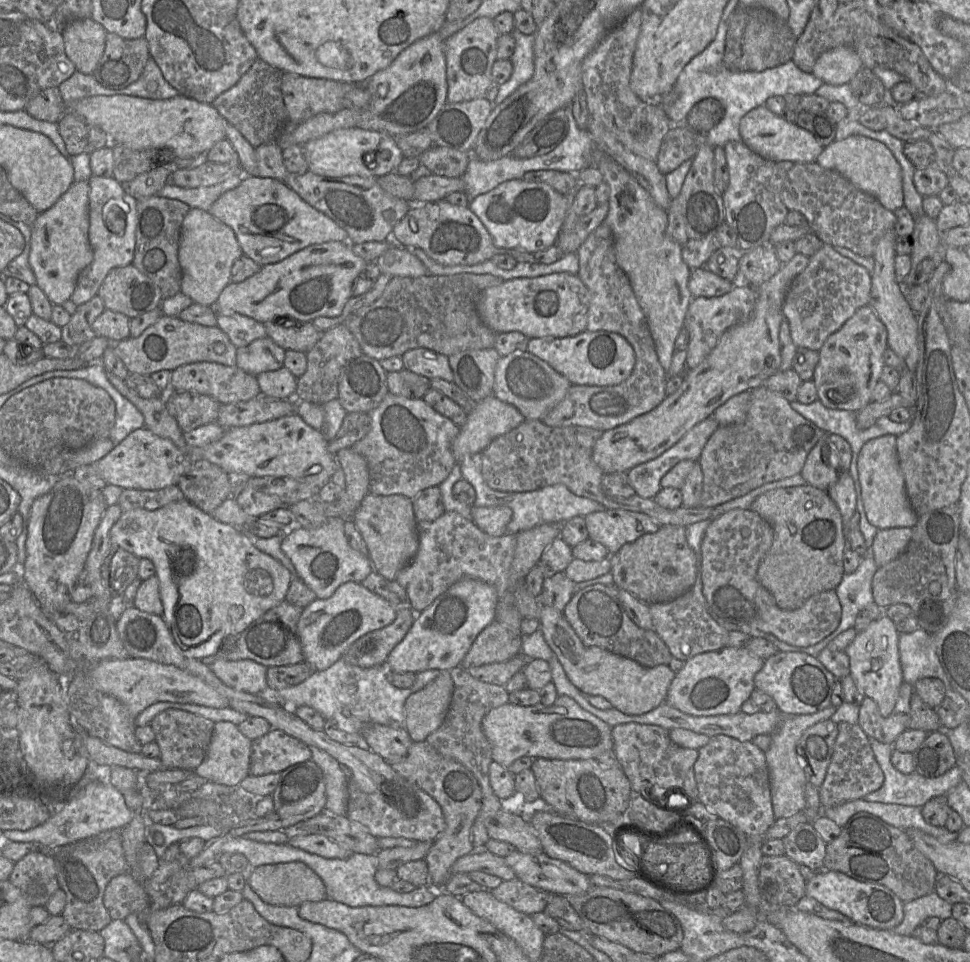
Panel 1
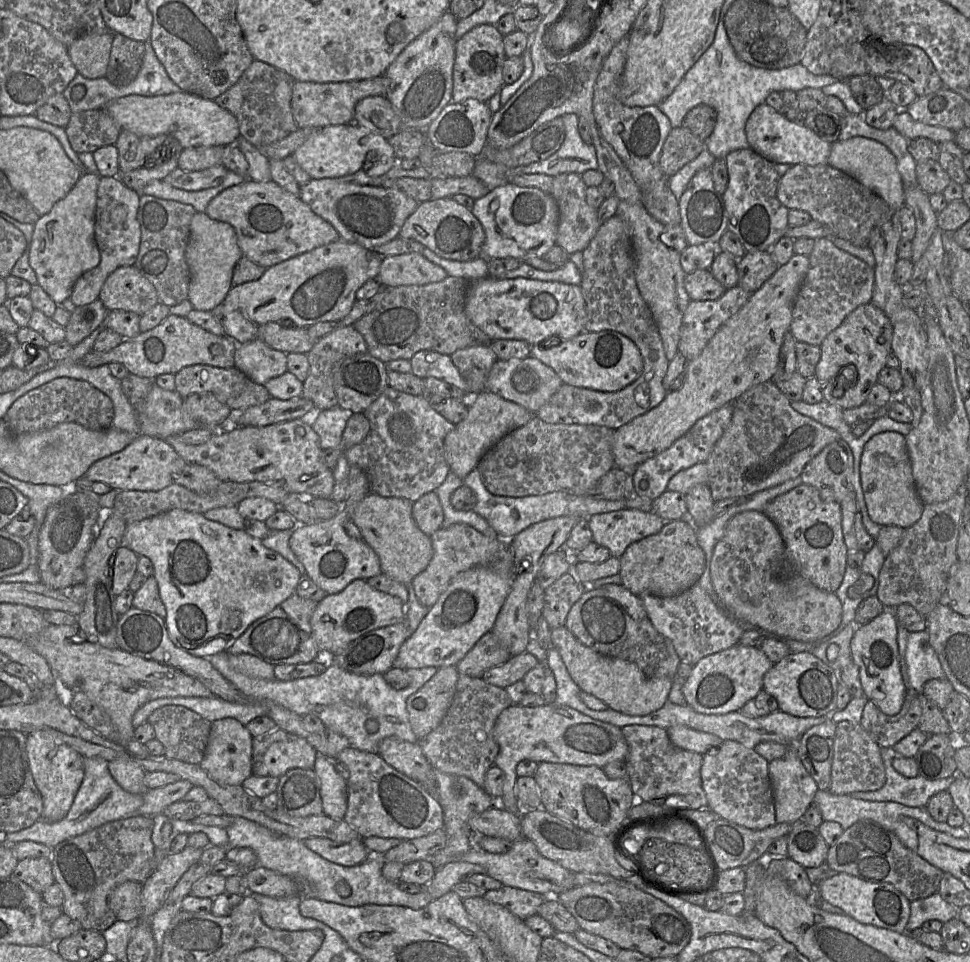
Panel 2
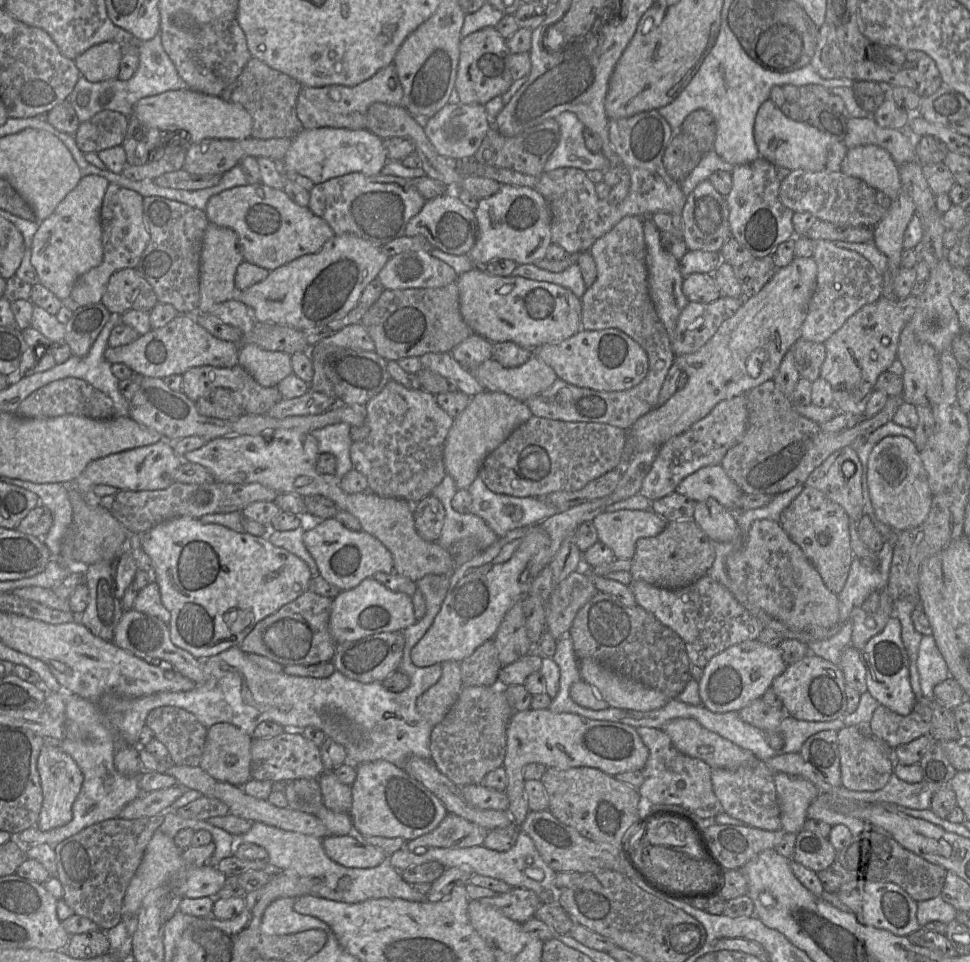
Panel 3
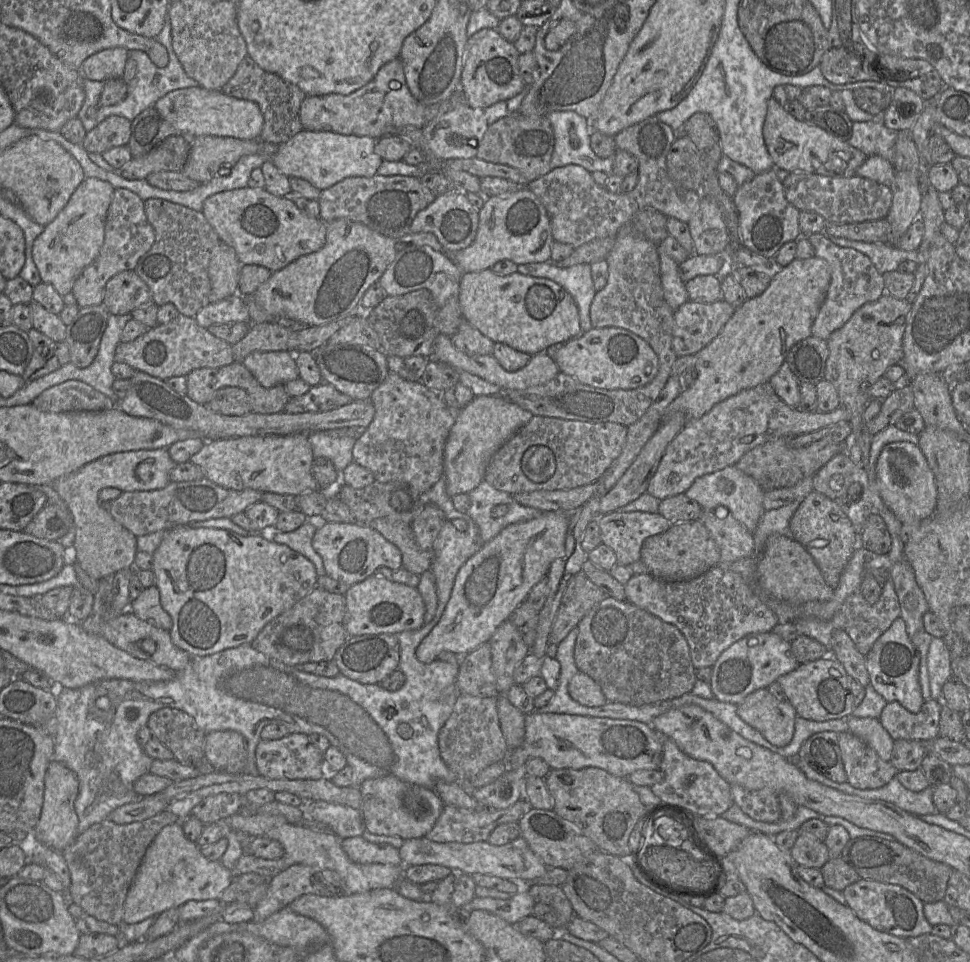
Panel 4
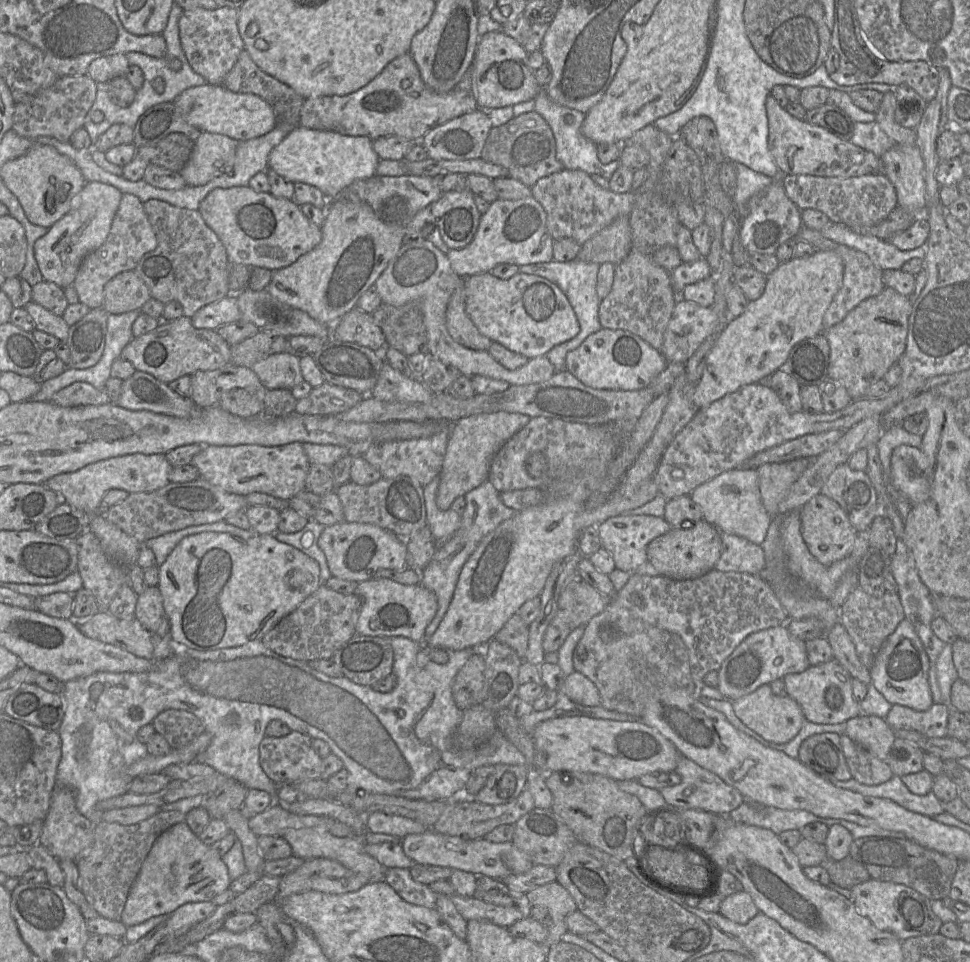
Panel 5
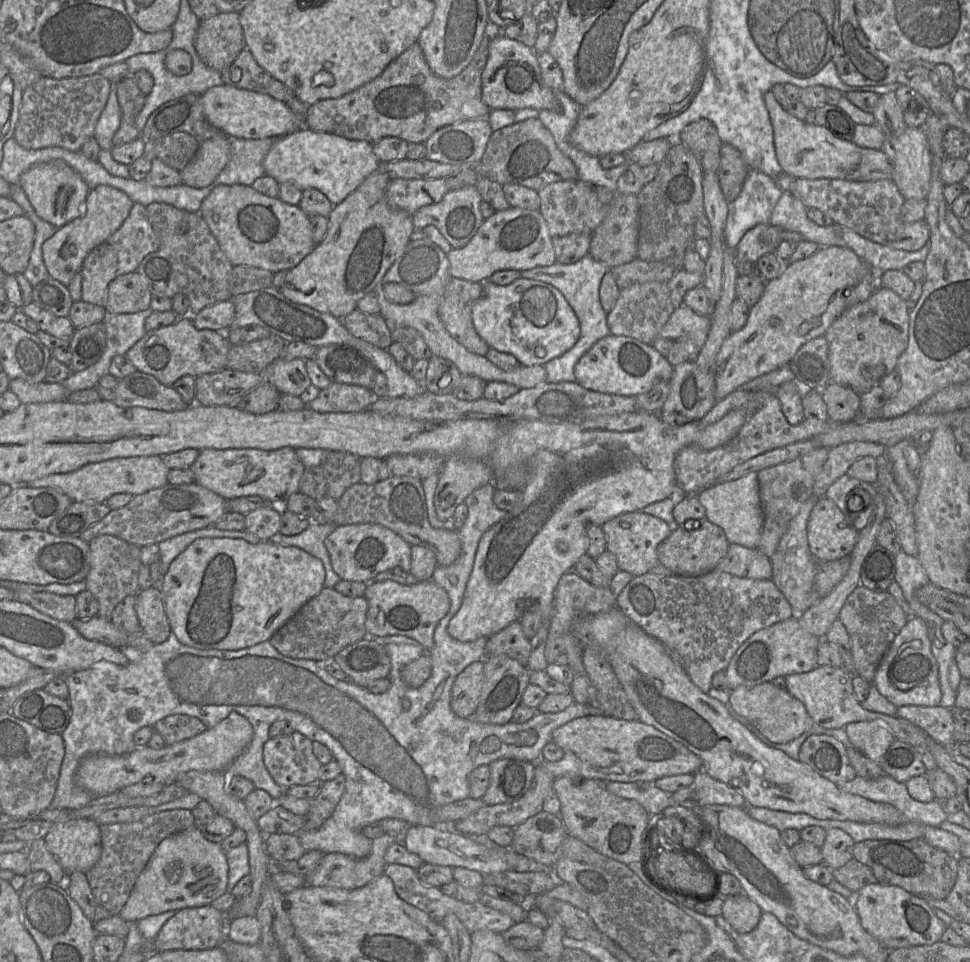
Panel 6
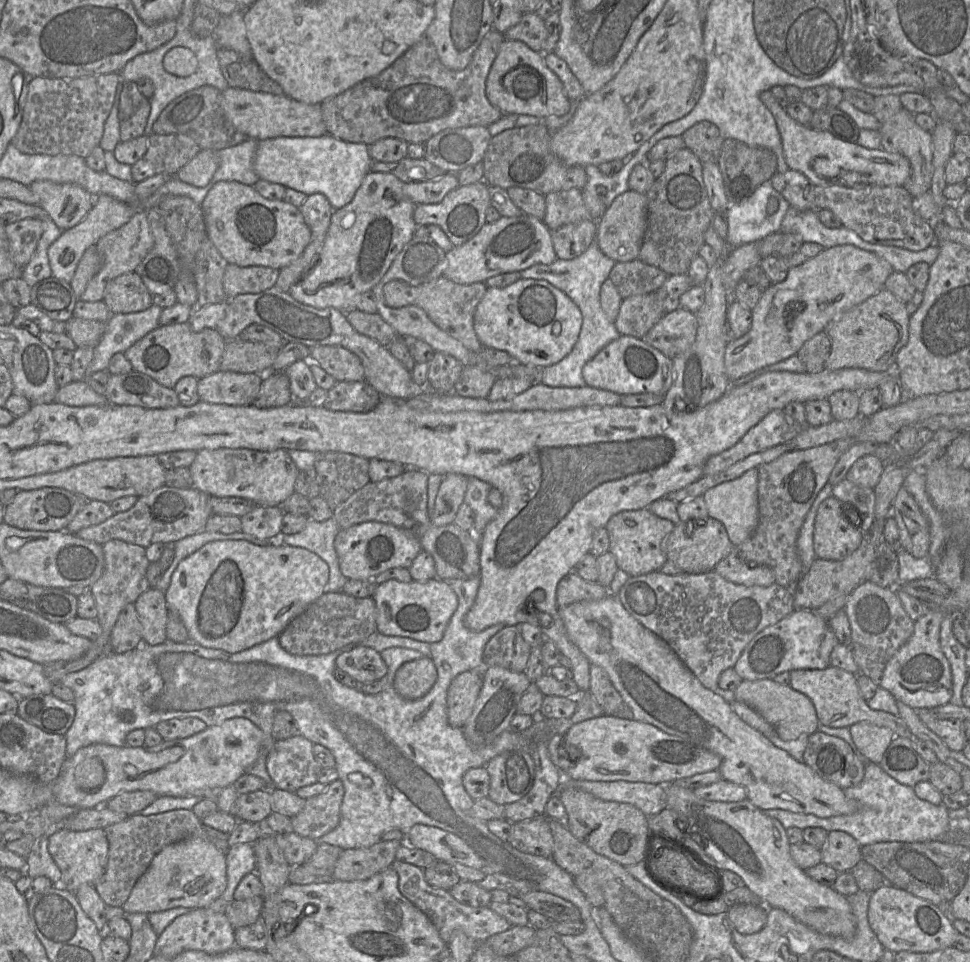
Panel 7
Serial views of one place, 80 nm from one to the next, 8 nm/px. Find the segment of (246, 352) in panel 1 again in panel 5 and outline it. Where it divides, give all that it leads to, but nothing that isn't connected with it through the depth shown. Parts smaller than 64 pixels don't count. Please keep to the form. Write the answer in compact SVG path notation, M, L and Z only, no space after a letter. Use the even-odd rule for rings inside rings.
M287 351L272 354L252 366L266 389L288 389L303 382L300 357Z

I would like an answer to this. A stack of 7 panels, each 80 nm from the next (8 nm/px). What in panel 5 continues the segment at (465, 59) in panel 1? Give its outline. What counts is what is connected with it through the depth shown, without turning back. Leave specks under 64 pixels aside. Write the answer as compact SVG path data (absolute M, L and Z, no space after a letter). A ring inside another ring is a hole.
M501 30L480 36L471 65L472 88L478 108L491 110L534 100L542 88L528 64L527 51Z

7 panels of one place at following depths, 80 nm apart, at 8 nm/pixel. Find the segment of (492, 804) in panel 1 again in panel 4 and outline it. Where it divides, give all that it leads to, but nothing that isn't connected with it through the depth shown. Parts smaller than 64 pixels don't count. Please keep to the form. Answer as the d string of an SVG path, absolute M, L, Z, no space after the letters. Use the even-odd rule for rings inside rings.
M459 694L452 714L439 730L438 747L442 760L462 786L484 768L505 761L509 747L499 724L497 697Z

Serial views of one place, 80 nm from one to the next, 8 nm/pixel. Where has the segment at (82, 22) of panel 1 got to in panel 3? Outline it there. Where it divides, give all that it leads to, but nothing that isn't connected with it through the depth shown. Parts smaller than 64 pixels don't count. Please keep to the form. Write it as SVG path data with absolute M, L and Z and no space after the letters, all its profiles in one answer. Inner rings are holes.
M107 41L90 47L74 63L88 81L100 82L117 79L121 56L121 44Z

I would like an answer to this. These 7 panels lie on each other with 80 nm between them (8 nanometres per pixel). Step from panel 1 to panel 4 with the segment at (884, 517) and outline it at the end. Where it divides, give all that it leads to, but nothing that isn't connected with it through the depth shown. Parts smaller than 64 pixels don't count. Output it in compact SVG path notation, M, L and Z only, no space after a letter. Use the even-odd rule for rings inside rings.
M904 441L887 444L877 459L875 470L880 498L902 524L918 523L935 513L935 476L917 444Z

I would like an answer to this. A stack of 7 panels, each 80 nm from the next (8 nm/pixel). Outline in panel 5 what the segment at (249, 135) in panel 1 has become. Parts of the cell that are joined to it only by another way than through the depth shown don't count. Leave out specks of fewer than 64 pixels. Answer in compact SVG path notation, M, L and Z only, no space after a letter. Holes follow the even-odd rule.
M244 49L226 75L223 86L235 93L255 94L273 109L277 125L288 122L299 126L304 98L293 88L261 70Z

